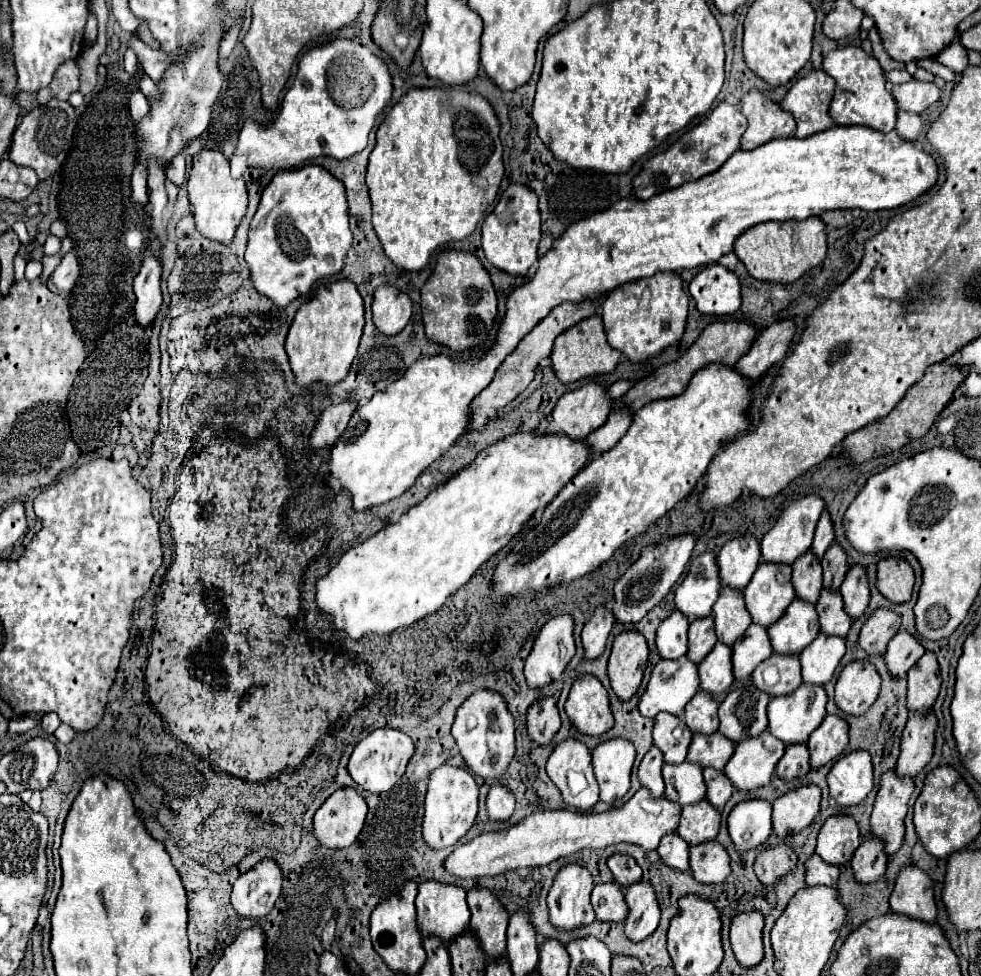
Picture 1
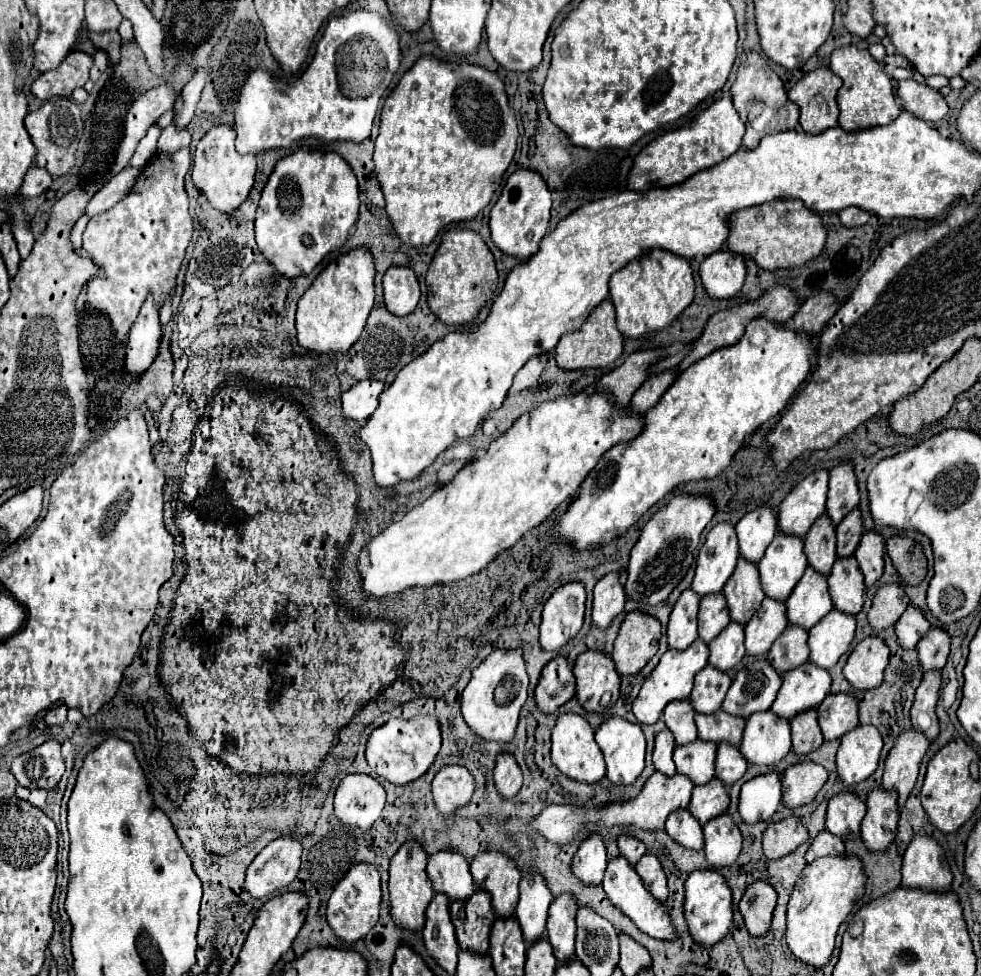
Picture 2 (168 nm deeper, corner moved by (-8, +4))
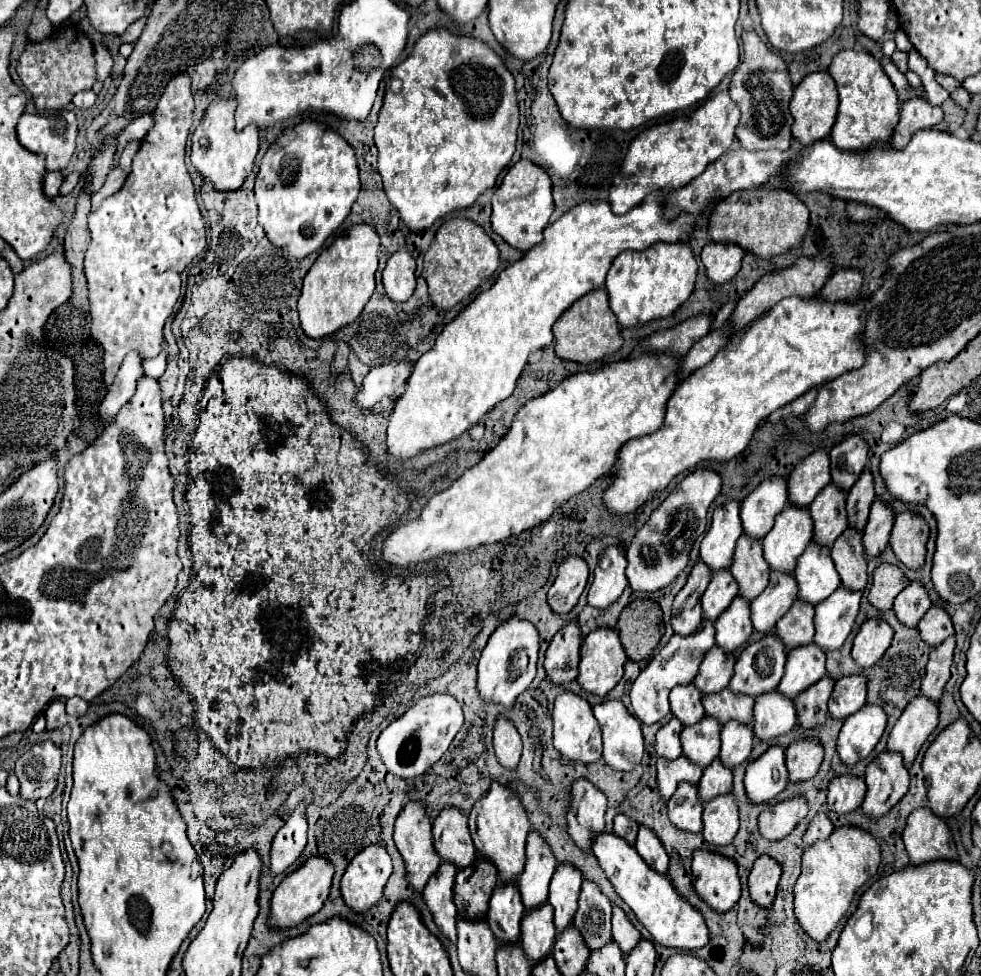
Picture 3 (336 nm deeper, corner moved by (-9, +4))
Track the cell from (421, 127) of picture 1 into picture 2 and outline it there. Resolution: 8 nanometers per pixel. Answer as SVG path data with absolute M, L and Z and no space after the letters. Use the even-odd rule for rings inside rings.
M417 60L383 104L373 156L375 176L387 202L385 210L401 242L415 248L429 246L445 226L471 220L483 212L513 162L517 136L515 114L509 108L505 86L497 74L465 62Z

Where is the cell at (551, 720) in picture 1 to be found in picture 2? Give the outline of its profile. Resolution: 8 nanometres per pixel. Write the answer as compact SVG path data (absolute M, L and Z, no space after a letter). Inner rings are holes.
M555 658L543 668L535 688L535 702L543 714L557 712L575 694L575 678L565 658Z

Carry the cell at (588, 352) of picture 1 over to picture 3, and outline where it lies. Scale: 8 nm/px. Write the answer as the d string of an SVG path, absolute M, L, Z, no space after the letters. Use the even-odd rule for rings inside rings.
M596 288L590 294L584 294L580 300L576 300L554 322L554 338L556 338L556 356L580 364L590 364L594 360L602 360L604 356L616 352L622 346L622 334L620 334L618 320L608 306L606 288Z

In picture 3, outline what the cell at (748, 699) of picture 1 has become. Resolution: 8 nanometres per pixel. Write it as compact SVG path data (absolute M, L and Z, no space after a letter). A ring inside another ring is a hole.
M766 634L762 640L748 644L734 666L730 690L736 694L764 694L776 690L784 676L786 646L776 634Z

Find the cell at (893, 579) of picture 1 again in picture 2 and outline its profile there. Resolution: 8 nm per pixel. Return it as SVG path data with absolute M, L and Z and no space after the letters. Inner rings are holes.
M899 536L889 538L887 554L903 584L917 586L927 576L927 558L917 542L909 538L899 538Z

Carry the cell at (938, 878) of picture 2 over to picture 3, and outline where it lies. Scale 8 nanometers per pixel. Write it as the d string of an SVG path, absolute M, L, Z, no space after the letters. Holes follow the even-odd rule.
M926 806L914 810L908 816L902 838L912 864L932 860L958 860L952 830L944 818L936 816Z

